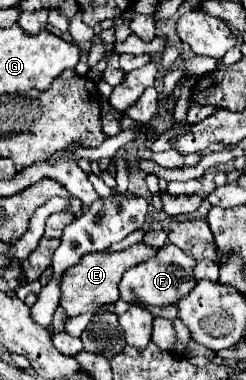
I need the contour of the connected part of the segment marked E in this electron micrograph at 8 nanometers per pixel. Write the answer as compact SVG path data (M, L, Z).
M138 242L122 252L114 252L114 250L104 250L104 252L96 252L96 254L86 254L82 256L82 260L68 268L62 276L62 298L60 298L60 306L66 310L68 316L78 316L84 312L92 312L98 304L114 304L120 300L120 290L118 290L118 282L122 280L122 274L132 268L138 262L144 262L146 258L152 258L158 252L158 248L148 246L144 242Z

